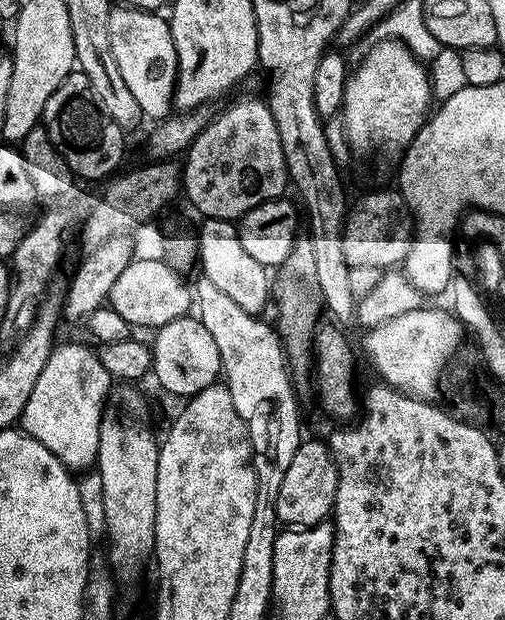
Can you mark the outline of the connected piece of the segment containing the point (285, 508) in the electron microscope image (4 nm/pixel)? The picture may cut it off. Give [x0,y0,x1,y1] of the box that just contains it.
[276,441,338,528]

